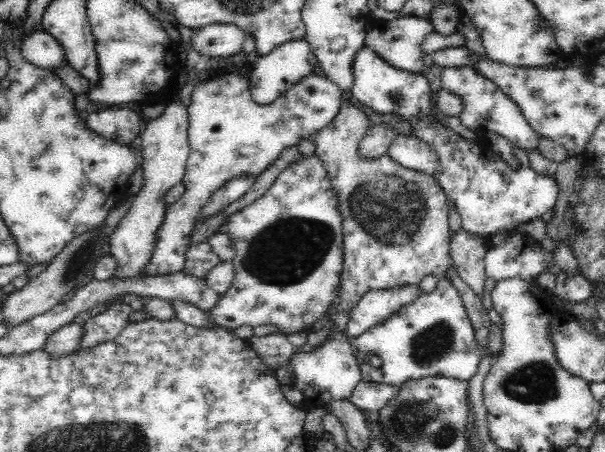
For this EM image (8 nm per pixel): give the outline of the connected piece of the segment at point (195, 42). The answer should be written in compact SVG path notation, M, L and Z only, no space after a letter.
M207 24L194 30L188 43L200 55L220 59L239 54L245 37L235 24Z

